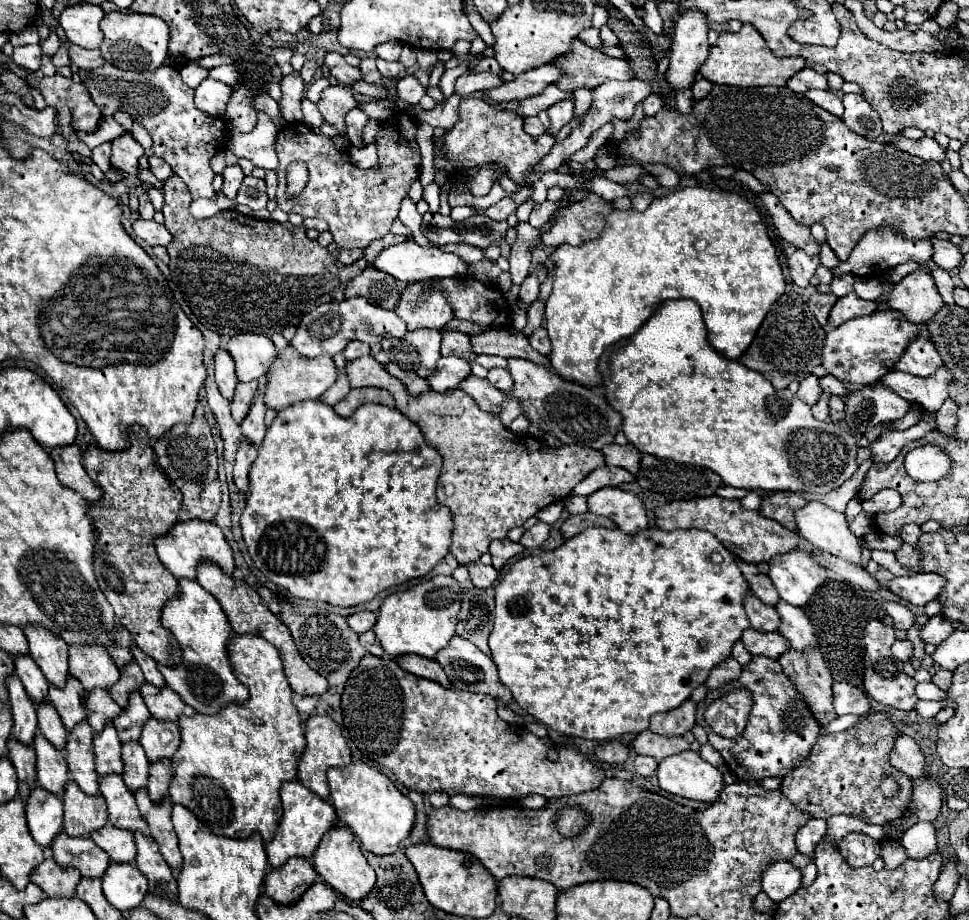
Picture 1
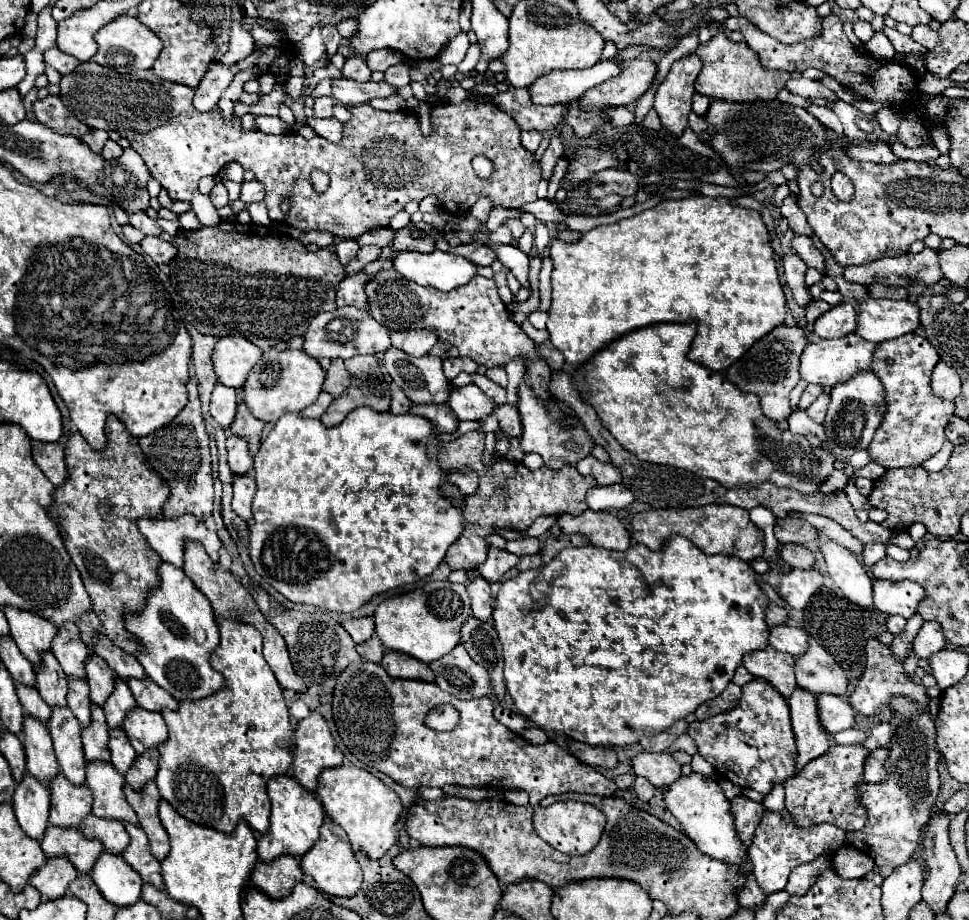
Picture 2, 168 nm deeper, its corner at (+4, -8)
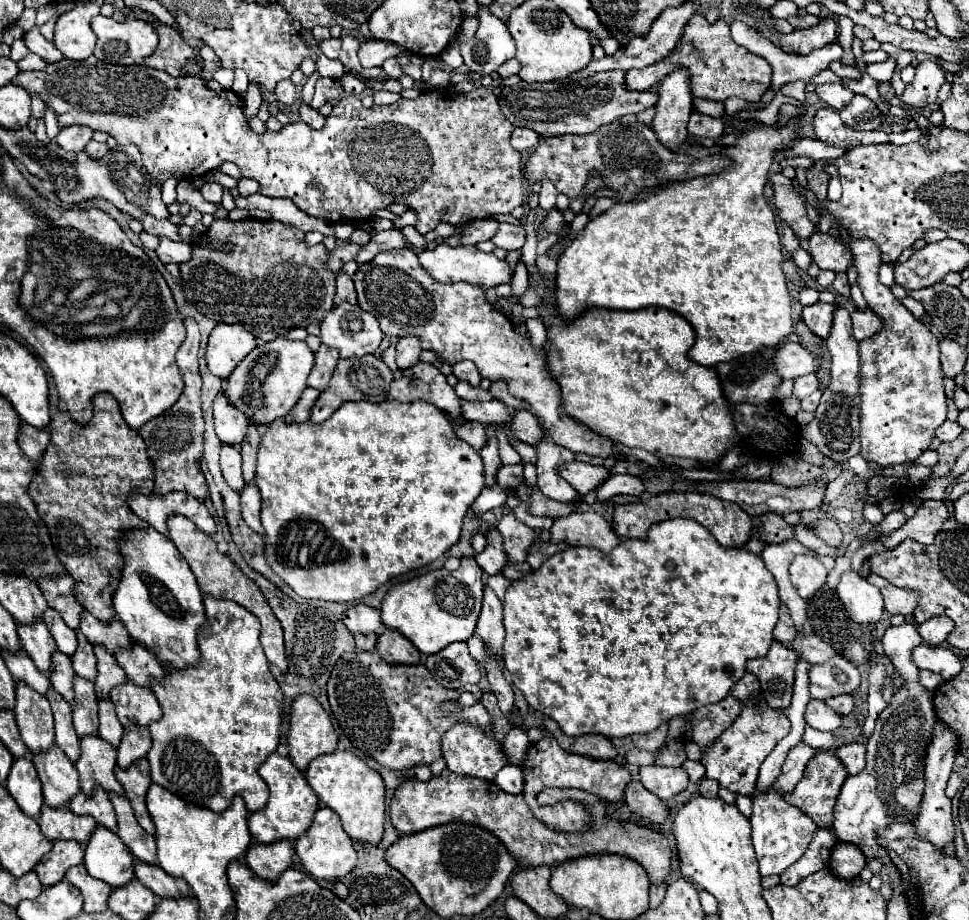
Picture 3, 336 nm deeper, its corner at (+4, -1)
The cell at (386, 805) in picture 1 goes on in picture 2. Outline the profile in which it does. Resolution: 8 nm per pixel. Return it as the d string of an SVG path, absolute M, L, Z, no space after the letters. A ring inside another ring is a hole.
M353 764L325 768L319 774L317 796L327 816L345 828L353 848L359 848L371 858L379 858L395 844L395 824L401 812L401 800L371 772Z

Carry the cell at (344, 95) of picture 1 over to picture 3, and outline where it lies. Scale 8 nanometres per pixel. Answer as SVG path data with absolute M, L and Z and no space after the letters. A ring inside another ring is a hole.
M319 77L319 79L317 79L317 85L315 85L315 95L313 95L311 107L319 109L319 107L325 105L325 103L337 101L341 95L343 95L343 89L341 89L341 85L339 85L335 79Z

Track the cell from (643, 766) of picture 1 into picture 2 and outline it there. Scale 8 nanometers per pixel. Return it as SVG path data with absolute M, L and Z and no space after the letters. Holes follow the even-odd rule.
M635 776L633 790L635 790L637 798L643 800L643 802L649 802L653 798L653 794L655 794L655 788L651 788L651 784L647 780L643 780L643 776Z

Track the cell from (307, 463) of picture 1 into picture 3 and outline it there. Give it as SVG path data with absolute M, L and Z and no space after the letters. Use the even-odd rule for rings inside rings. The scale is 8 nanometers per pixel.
M347 401L343 403L335 415L331 415L325 423L287 423L285 419L273 421L267 433L261 439L259 455L257 455L257 475L255 485L261 491L261 525L265 529L265 561L271 569L303 599L323 599L335 603L353 603L373 593L379 585L389 579L409 573L413 569L421 569L427 563L441 557L453 543L457 543L465 511L479 497L485 477L483 477L483 461L479 453L467 445L463 439L453 435L453 427L449 419L427 401Z

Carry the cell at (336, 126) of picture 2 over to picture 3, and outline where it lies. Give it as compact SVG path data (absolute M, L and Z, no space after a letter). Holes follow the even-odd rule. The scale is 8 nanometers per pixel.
M301 105L299 115L301 115L301 119L303 119L311 129L321 129L321 127L325 125L325 117L323 117L317 109L313 109L313 107L309 107L309 105Z

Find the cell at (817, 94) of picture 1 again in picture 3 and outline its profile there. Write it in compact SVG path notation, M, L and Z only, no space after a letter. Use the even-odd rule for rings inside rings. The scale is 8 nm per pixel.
M831 107L819 109L813 121L815 127L815 135L817 139L835 145L835 147L857 147L857 145L869 145L869 143L887 143L889 135L881 129L877 131L851 131L851 127L847 127L839 113Z

